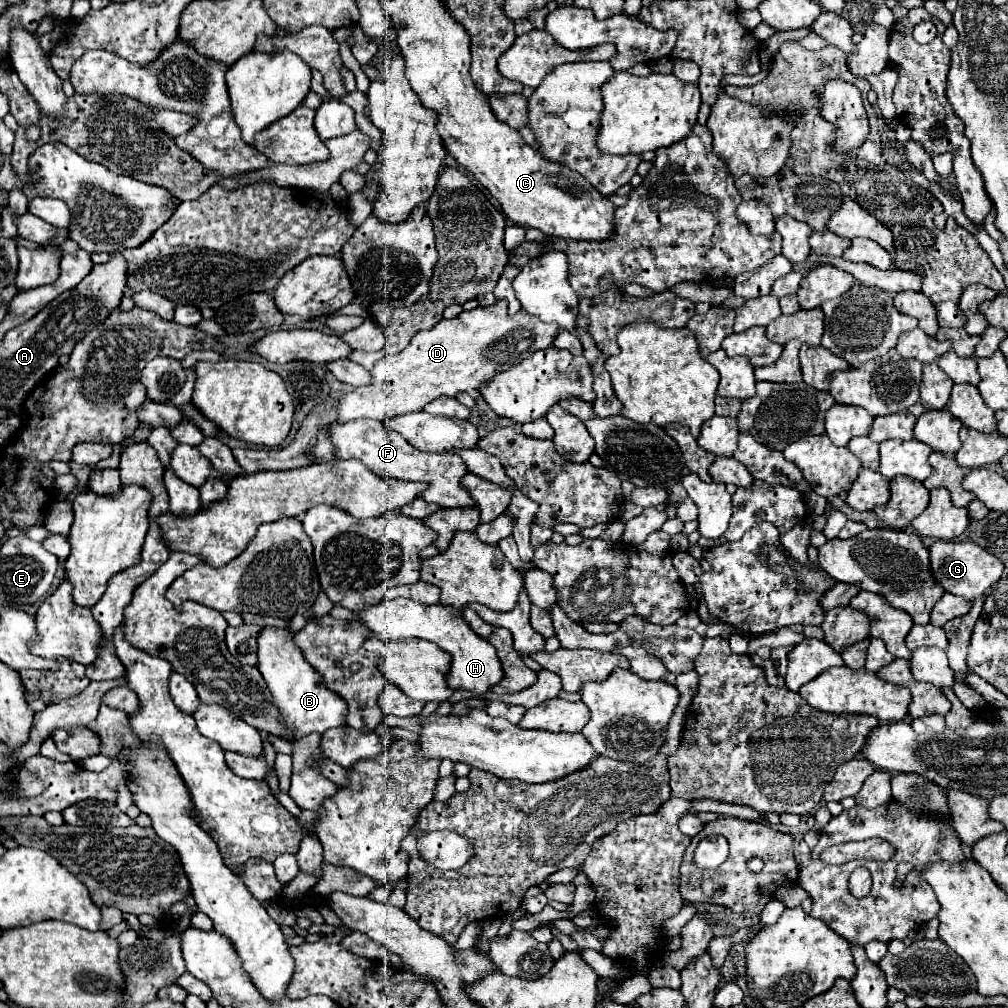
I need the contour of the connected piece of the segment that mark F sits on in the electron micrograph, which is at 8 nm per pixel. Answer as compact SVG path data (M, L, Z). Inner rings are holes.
M355 419L351 423L333 425L331 439L337 447L337 459L359 459L371 471L389 479L405 479L405 481L425 481L429 487L421 493L427 503L437 503L441 507L463 507L473 505L467 495L467 487L461 485L463 475L467 475L467 465L459 459L457 453L423 453L411 447L399 433L383 427L381 421L371 419Z

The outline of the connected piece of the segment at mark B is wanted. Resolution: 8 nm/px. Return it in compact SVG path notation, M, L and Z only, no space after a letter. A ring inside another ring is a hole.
M265 627L261 629L257 643L259 643L257 669L261 671L271 691L271 701L275 703L283 717L281 721L283 729L289 731L293 739L301 739L311 733L325 735L325 731L341 727L345 723L347 703L343 703L343 699L337 693L325 687L319 673L305 661L301 649L295 647L293 633L289 629Z

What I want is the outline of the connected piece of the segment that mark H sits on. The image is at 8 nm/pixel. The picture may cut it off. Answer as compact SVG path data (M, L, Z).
M383 599L381 603L371 605L367 607L367 611L359 611L357 615L385 643L391 639L419 637L447 651L451 655L451 669L445 681L453 691L469 691L473 693L473 699L485 701L485 693L489 693L503 679L503 669L497 659L495 647L475 635L463 621L463 617L455 615L455 611L451 611L449 607L425 605L413 599Z

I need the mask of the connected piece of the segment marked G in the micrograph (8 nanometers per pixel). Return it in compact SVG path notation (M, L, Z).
M937 541L929 547L931 551L931 571L933 577L937 579L937 583L953 593L959 595L963 599L977 599L981 597L993 583L997 583L1001 579L1003 573L1003 563L991 555L989 551L985 551L983 547L979 547L977 543L953 543L953 541Z

